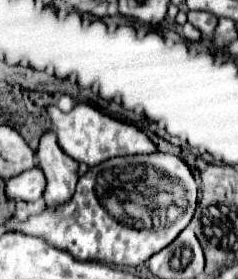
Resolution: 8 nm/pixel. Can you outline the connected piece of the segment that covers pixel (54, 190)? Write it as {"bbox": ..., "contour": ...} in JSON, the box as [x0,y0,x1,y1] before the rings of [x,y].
{"bbox":[36,130,78,206],"contour":[[[48,130],[40,136],[36,156],[38,156],[40,168],[44,170],[46,180],[48,180],[48,186],[44,192],[44,202],[48,206],[68,202],[72,198],[76,182],[78,182],[78,162],[68,158],[66,152],[58,146],[54,130]]]}

